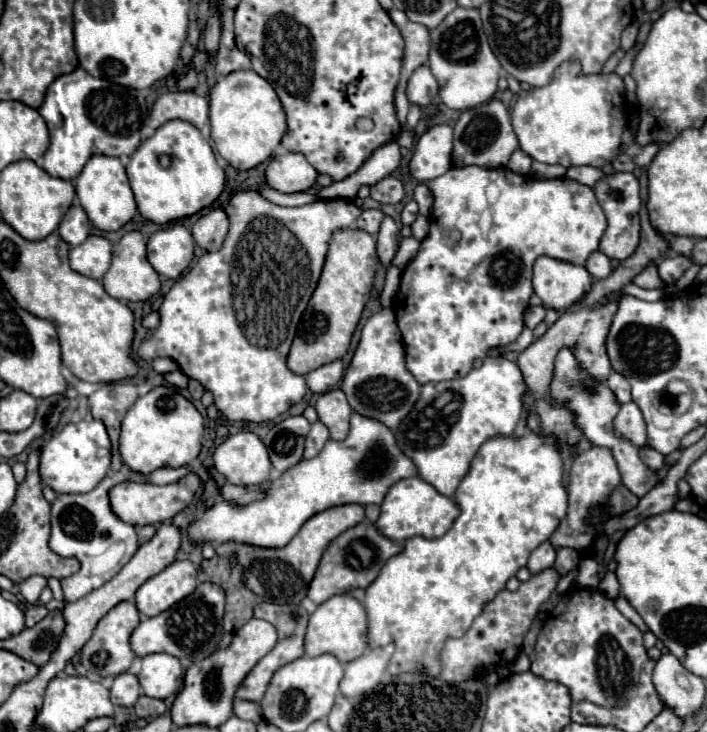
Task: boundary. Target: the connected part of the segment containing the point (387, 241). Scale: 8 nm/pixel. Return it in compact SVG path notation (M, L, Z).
M384 217L376 241L378 241L378 257L380 257L380 263L382 263L382 267L388 269L392 265L392 259L394 259L398 247L400 247L398 225L394 223L392 217Z

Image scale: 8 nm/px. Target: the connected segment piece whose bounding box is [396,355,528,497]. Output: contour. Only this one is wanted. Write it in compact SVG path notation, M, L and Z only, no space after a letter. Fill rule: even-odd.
M486 355L482 365L474 367L466 377L422 385L418 403L396 429L398 445L416 463L424 481L432 483L442 495L452 497L480 445L492 435L510 435L514 431L526 393L528 385L514 361Z

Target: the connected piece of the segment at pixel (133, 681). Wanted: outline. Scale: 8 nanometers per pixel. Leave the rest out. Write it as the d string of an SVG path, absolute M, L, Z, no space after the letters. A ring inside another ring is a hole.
M120 673L114 677L114 683L110 687L110 699L118 707L132 707L136 699L142 695L138 677L132 673Z

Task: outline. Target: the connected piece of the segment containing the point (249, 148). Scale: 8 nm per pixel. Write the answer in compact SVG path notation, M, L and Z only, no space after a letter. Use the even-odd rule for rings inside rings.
M252 69L218 79L210 91L210 123L216 151L236 169L252 169L266 161L286 133L286 115L276 91Z

